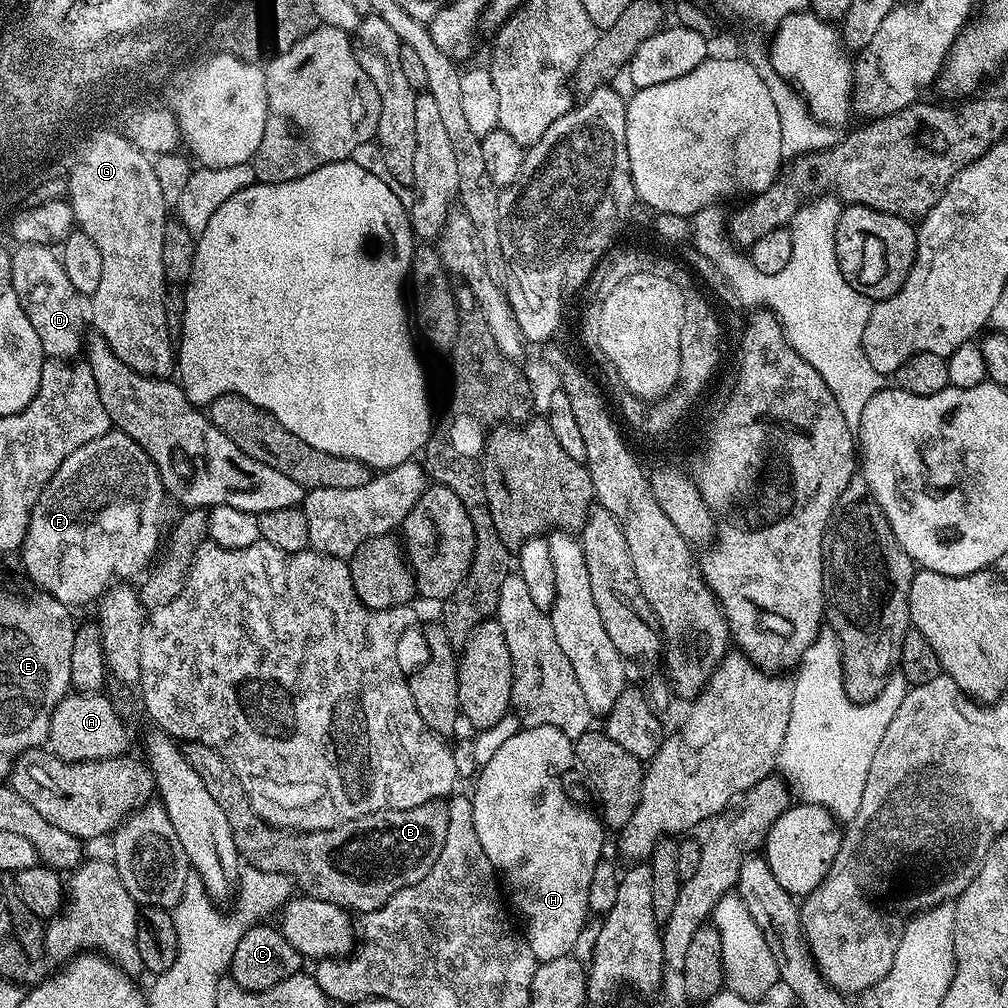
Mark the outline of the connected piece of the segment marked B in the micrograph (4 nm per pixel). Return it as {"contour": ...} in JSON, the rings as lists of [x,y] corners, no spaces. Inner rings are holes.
{"contour":[[[191,742],[185,743],[183,749],[186,762],[194,766],[198,778],[202,778],[202,783],[206,786],[206,790],[210,790],[214,802],[218,802],[218,807],[226,813],[230,830],[234,834],[234,846],[240,851],[241,857],[253,868],[263,872],[277,872],[293,885],[296,883],[304,891],[301,893],[305,897],[334,904],[338,908],[351,910],[356,914],[373,912],[381,908],[394,894],[398,894],[398,890],[406,890],[406,886],[414,886],[414,882],[422,882],[422,878],[430,874],[434,862],[438,862],[438,854],[442,854],[442,842],[446,842],[448,825],[447,803],[431,800],[410,810],[376,812],[372,816],[348,820],[344,824],[337,824],[335,828],[317,832],[273,828],[252,809],[231,764],[226,758],[222,758],[222,754],[218,754],[218,750],[205,744]]]}

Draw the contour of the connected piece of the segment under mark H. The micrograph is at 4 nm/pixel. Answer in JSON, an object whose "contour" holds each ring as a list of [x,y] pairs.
{"contour":[[[554,726],[521,727],[520,731],[514,734],[514,738],[506,738],[506,742],[502,742],[502,746],[498,746],[498,751],[495,752],[494,758],[490,758],[490,762],[482,765],[479,769],[480,777],[476,780],[476,789],[471,789],[470,792],[472,805],[474,806],[474,830],[478,830],[478,842],[482,842],[482,850],[486,850],[486,858],[490,858],[492,867],[496,869],[499,879],[503,881],[506,888],[506,883],[508,883],[508,888],[512,891],[512,900],[516,903],[521,918],[524,919],[524,928],[522,924],[523,935],[527,939],[530,950],[536,955],[537,961],[540,962],[569,955],[573,951],[572,947],[579,942],[580,935],[584,932],[584,919],[589,919],[590,916],[588,910],[590,878],[594,875],[594,866],[598,866],[598,862],[605,855],[604,835],[606,835],[606,829],[603,823],[593,813],[592,817],[586,809],[571,804],[568,801],[567,794],[564,793],[564,784],[560,781],[560,775],[568,767],[573,767],[573,764],[573,737],[562,734],[562,730],[558,730]]]}

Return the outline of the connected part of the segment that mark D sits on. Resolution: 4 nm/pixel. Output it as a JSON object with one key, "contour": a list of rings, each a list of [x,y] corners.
{"contour":[[[21,244],[13,247],[11,254],[10,283],[14,294],[18,294],[18,302],[22,302],[22,310],[26,310],[26,318],[30,318],[30,326],[38,333],[45,357],[49,361],[75,361],[86,344],[86,304],[78,290],[70,286],[59,251],[47,244]]]}

